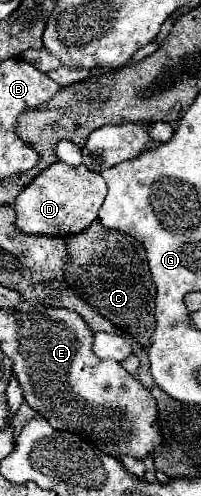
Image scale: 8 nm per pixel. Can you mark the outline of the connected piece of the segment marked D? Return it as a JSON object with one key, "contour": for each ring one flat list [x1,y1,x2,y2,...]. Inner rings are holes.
{"contour":[[54,162,50,164,46,170,42,170,16,198,16,228,24,234,56,234,56,236,72,236,72,234,80,234,82,230,86,230,96,218,98,218,98,210,102,206,106,194,106,182,104,178,100,178,98,172,88,170,84,164,80,166,68,166,62,162]]}

